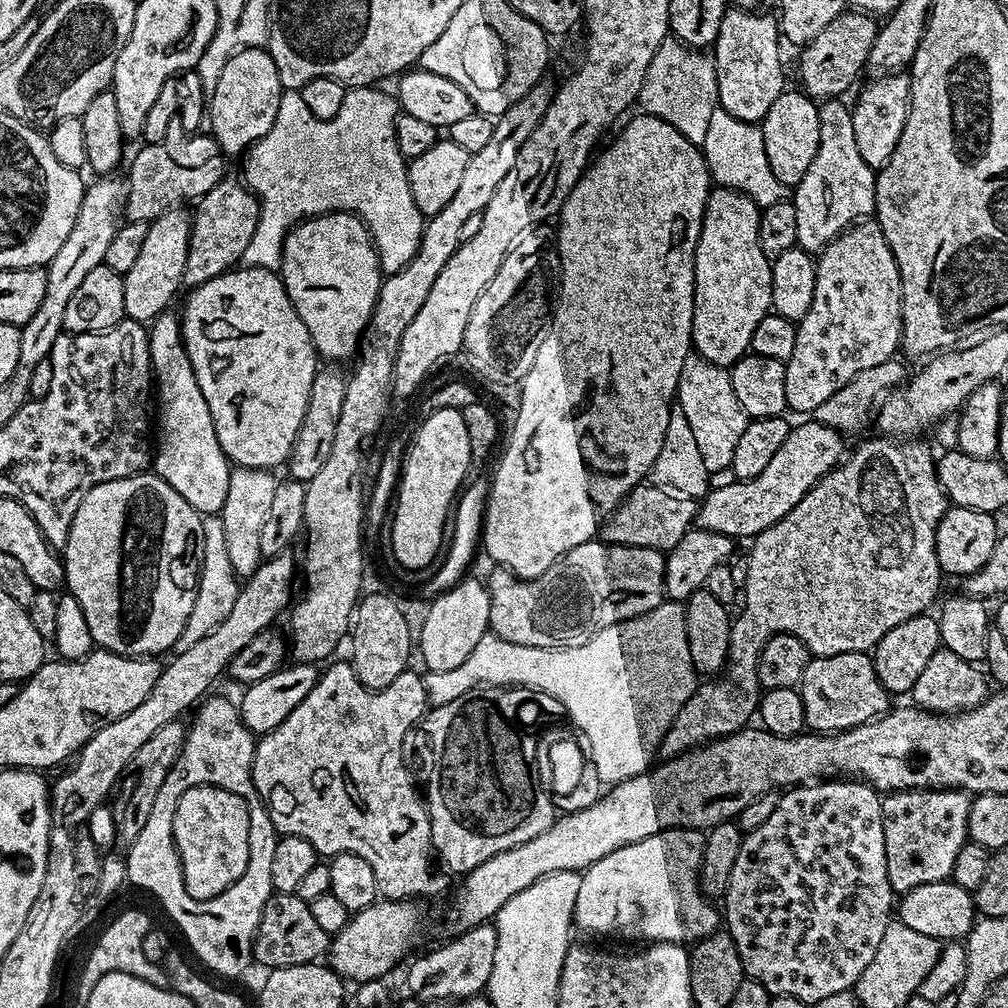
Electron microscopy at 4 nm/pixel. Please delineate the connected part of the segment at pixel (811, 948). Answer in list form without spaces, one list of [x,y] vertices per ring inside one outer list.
[[[828,778],[823,782],[793,786],[781,795],[774,814],[770,814],[770,818],[766,818],[766,822],[762,822],[758,830],[744,836],[738,858],[734,858],[734,870],[730,870],[728,889],[722,897],[722,920],[726,931],[732,936],[734,946],[738,946],[745,977],[766,986],[772,997],[798,998],[805,1006],[810,1006],[818,1002],[818,998],[852,990],[863,970],[873,961],[878,944],[882,941],[882,934],[886,932],[894,916],[894,893],[886,870],[886,838],[882,834],[881,799],[881,793],[871,784],[857,782],[852,778]]]

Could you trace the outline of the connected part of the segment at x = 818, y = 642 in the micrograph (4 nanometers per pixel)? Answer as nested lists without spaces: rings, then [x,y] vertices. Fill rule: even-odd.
[[[876,434],[873,440],[864,440],[856,449],[849,451],[844,459],[836,465],[832,471],[827,472],[814,487],[806,494],[806,498],[802,498],[802,502],[798,502],[798,506],[794,506],[794,510],[790,510],[790,514],[786,514],[786,518],[782,518],[778,522],[774,522],[774,526],[770,526],[766,530],[762,530],[751,541],[752,553],[746,557],[748,569],[746,570],[746,582],[742,587],[742,604],[744,600],[744,609],[737,615],[732,622],[730,630],[730,646],[728,647],[728,663],[722,669],[722,677],[724,680],[716,680],[720,678],[708,678],[705,682],[697,683],[696,692],[690,694],[690,698],[686,702],[686,706],[682,706],[682,710],[678,710],[678,714],[674,718],[674,722],[670,726],[670,730],[666,730],[666,734],[662,738],[658,752],[661,757],[671,758],[680,756],[683,752],[691,752],[692,749],[700,747],[702,744],[708,743],[710,740],[723,740],[725,736],[734,734],[749,727],[748,720],[757,715],[758,708],[754,703],[754,696],[748,691],[753,687],[757,687],[756,678],[756,661],[760,658],[760,652],[766,646],[766,642],[771,636],[779,636],[787,634],[789,636],[797,636],[807,647],[808,652],[813,657],[833,656],[834,654],[842,654],[843,652],[866,652],[871,653],[876,643],[888,633],[891,628],[898,626],[898,622],[906,622],[915,616],[923,616],[931,608],[932,603],[937,603],[936,595],[940,592],[940,579],[942,573],[940,563],[938,562],[938,554],[936,553],[936,527],[938,522],[944,517],[944,513],[950,507],[950,501],[944,495],[944,488],[940,484],[939,477],[936,476],[937,457],[932,456],[932,452],[923,444],[920,438],[893,438],[887,434]]]

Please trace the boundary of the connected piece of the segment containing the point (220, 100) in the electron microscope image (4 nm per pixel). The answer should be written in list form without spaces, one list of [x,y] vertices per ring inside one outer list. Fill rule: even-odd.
[[[267,47],[241,48],[233,53],[222,68],[216,89],[213,90],[206,104],[206,120],[207,123],[212,123],[211,135],[215,136],[216,141],[220,143],[220,149],[225,157],[232,158],[236,155],[239,157],[247,153],[257,140],[262,139],[271,130],[275,116],[278,114],[281,93],[278,66],[274,66],[274,58],[269,54]]]

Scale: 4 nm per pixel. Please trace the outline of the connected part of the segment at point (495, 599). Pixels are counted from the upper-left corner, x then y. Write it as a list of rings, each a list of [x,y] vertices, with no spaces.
[[[593,538],[582,546],[574,546],[574,550],[562,554],[562,558],[558,558],[558,562],[550,566],[550,570],[538,574],[538,578],[533,580],[521,580],[503,566],[493,567],[494,570],[489,574],[488,585],[486,585],[490,602],[488,626],[491,635],[502,638],[506,642],[516,642],[518,646],[547,648],[582,646],[590,642],[594,634],[606,630],[606,626],[632,620],[665,603],[665,559],[665,553],[653,548],[604,544],[599,538]]]

